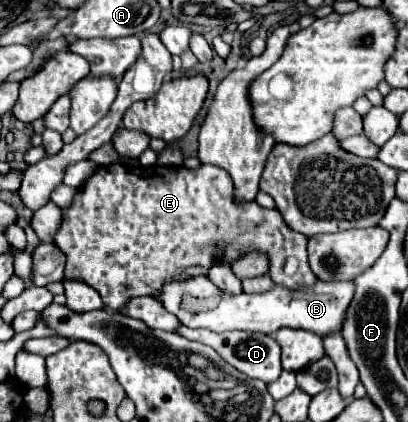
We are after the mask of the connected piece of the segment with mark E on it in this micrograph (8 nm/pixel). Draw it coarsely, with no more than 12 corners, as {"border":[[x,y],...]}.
{"border":[[98,166],[66,280],[112,310],[218,260],[312,286],[308,238],[216,166]]}

